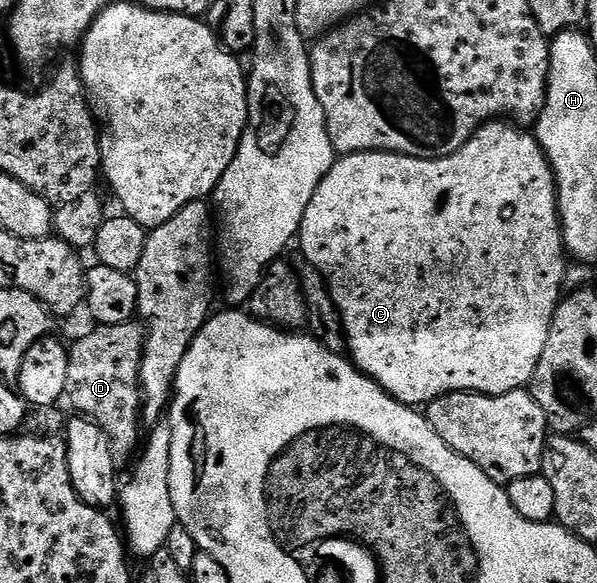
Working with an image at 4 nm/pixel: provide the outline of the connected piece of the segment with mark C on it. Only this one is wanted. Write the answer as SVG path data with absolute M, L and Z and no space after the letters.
M490 121L477 130L458 151L442 159L416 159L406 155L392 155L389 151L360 151L354 155L340 156L327 173L327 177L323 177L319 189L315 189L315 197L311 197L311 205L307 205L307 213L303 213L303 221L299 232L300 254L307 261L311 261L311 265L315 265L315 269L319 269L319 273L325 279L326 285L329 286L329 292L335 301L337 310L341 312L341 320L345 326L345 336L349 338L348 358L358 371L374 379L391 398L406 403L408 407L417 409L422 405L434 403L439 397L450 395L456 391L473 391L476 395L502 395L503 393L528 388L533 382L533 374L539 365L539 357L543 357L543 345L547 345L553 315L557 312L557 304L563 298L561 286L565 283L567 252L565 243L561 240L561 216L557 214L557 182L553 179L553 166L549 164L543 149L537 144L536 134L529 132L528 135L525 131L528 130L522 129L509 121Z

